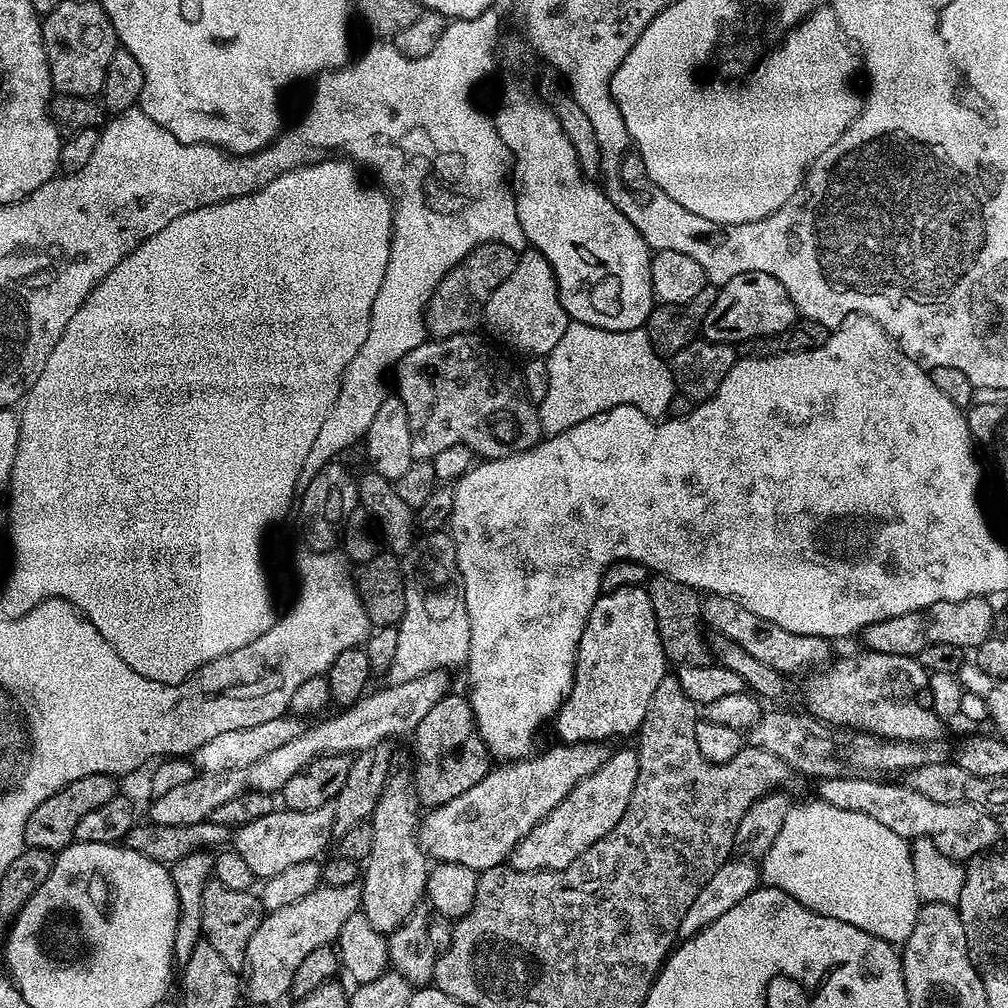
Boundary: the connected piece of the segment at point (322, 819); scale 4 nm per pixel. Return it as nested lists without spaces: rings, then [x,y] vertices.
[[[335,803],[318,806],[318,810],[306,810],[305,812],[274,810],[254,822],[243,824],[235,829],[234,851],[242,854],[242,859],[250,865],[253,877],[267,878],[298,862],[323,857],[328,839],[334,836],[334,822]]]

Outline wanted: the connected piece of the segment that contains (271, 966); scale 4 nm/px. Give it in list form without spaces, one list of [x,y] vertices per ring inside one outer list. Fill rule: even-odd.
[[[353,883],[333,888],[321,886],[315,888],[306,898],[282,910],[267,913],[260,921],[254,938],[248,943],[246,961],[246,996],[256,1004],[276,1004],[292,991],[292,979],[298,971],[298,965],[304,961],[310,950],[331,945],[339,937],[342,922],[350,918],[360,908],[360,884]]]

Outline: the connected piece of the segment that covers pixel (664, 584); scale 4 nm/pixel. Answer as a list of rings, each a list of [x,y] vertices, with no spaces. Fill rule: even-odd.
[[[659,574],[653,575],[646,587],[650,606],[654,606],[665,661],[672,663],[673,660],[676,666],[706,666],[713,663],[714,652],[710,644],[708,648],[708,640],[704,637],[706,625],[700,617],[701,593],[682,582],[674,582],[674,578]]]

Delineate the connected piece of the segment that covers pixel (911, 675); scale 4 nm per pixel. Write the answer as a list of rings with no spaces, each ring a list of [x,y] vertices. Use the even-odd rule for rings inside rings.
[[[868,650],[852,659],[833,659],[823,670],[809,675],[807,680],[804,700],[808,703],[807,711],[817,720],[832,726],[841,724],[841,729],[868,733],[886,740],[939,741],[943,737],[945,723],[933,708],[930,674],[917,657]]]

